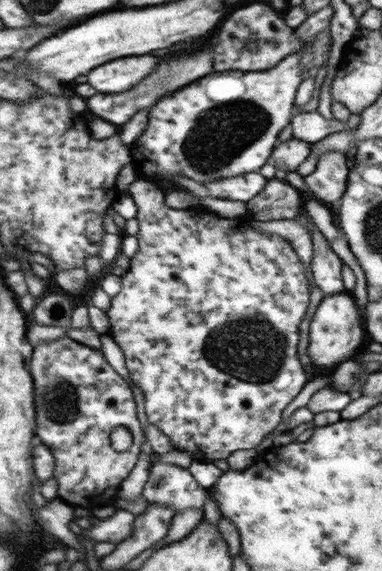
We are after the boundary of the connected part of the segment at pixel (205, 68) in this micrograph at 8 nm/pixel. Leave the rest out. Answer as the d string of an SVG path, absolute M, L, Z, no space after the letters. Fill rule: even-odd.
M216 33L211 34L213 38L205 42L205 46L201 50L191 50L189 56L173 56L169 60L163 61L161 66L158 66L143 82L140 82L141 86L137 86L135 90L129 90L129 92L123 92L123 94L96 94L93 98L85 100L87 104L87 110L94 112L98 117L105 119L107 122L113 123L121 127L126 122L132 120L131 116L135 116L137 111L149 109L151 110L161 98L167 94L173 94L177 92L179 88L183 88L204 76L207 76L211 72L211 68L214 68L214 46L216 44Z

